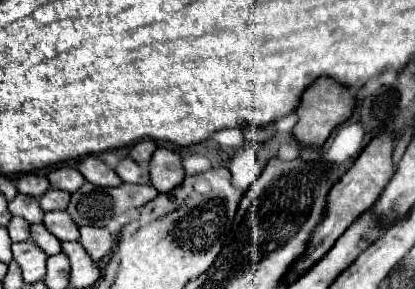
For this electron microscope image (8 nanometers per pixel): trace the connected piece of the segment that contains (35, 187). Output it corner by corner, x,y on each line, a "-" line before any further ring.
24,174
18,182
16,182
18,192
26,194
26,196
36,196
40,198
42,194
46,194
46,190
50,188
46,176
36,176
36,174

